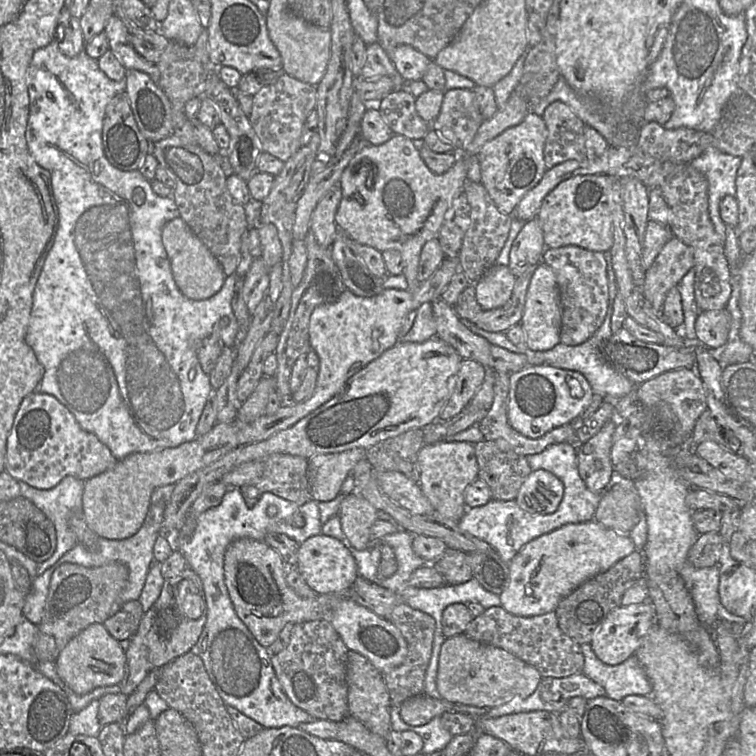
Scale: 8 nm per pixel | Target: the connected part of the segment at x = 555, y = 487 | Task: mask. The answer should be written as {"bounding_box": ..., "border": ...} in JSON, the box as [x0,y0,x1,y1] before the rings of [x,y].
{"bounding_box":[515,470,563,515],"border":[[[535,470],[521,485],[515,502],[530,514],[548,515],[558,508],[563,493],[563,484],[554,474]]]}

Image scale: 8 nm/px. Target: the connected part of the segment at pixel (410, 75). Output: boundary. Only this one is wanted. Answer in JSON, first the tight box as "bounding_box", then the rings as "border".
{"bounding_box":[389,45,432,83],"border":[[[399,45],[389,54],[390,60],[405,83],[422,80],[432,59],[410,45]]]}

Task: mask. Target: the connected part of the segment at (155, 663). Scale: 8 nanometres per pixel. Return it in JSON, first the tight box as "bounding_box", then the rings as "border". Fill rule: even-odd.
{"bounding_box":[136,567,207,667],"border":[[[186,567],[174,577],[165,579],[160,596],[144,613],[136,631],[136,634],[142,638],[144,644],[148,647],[149,661],[152,667],[163,667],[185,653],[192,651],[204,628],[206,616],[207,607],[203,585],[199,576],[190,567]],[[184,579],[193,582],[198,595],[202,599],[202,615],[198,619],[187,618],[178,606],[178,584]]]}

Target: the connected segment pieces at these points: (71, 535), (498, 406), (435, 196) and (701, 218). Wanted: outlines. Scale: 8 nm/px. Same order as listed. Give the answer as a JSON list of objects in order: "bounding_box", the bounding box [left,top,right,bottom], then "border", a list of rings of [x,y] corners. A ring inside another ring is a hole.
[{"bounding_box":[18,476,84,576],"border":[[[66,476],[51,489],[38,489],[18,481],[21,496],[44,512],[55,526],[56,549],[49,559],[39,564],[37,576],[43,574],[77,544],[76,535],[68,521],[73,511],[83,510],[84,482],[73,476]]]},{"bounding_box":[478,371,577,456],"border":[[[496,371],[494,384],[494,397],[492,405],[486,416],[478,423],[478,427],[484,436],[484,440],[494,442],[497,447],[504,453],[513,453],[518,456],[530,456],[538,454],[548,446],[558,443],[577,444],[576,429],[571,424],[552,429],[543,436],[532,439],[517,432],[508,422],[507,407],[509,398],[509,375],[511,373]]]},{"bounding_box":[335,91,532,291],"border":[[[513,91],[506,104],[500,107],[493,117],[482,122],[470,145],[464,152],[457,152],[457,161],[443,174],[432,172],[420,156],[418,143],[403,135],[393,134],[388,141],[380,145],[366,143],[350,160],[339,180],[342,198],[335,214],[338,229],[354,241],[380,252],[391,249],[399,251],[403,261],[402,274],[407,280],[408,290],[414,291],[420,285],[417,273],[421,250],[428,240],[438,237],[446,212],[453,200],[463,192],[467,180],[467,157],[477,156],[485,143],[519,124],[528,112],[532,111],[529,111],[526,101]]]},{"bounding_box":[513,145,734,311],"border":[[[637,145],[609,147],[596,160],[567,160],[545,171],[538,184],[529,190],[517,204],[513,217],[524,222],[537,217],[545,196],[560,182],[577,175],[605,174],[611,178],[634,177],[648,189],[660,188],[663,198],[671,210],[668,226],[674,237],[680,239],[693,250],[694,293],[699,311],[726,308],[732,290],[734,270],[724,255],[723,242],[716,233],[709,217],[708,182],[706,177],[690,163],[674,163],[658,160],[642,151]]]}]

